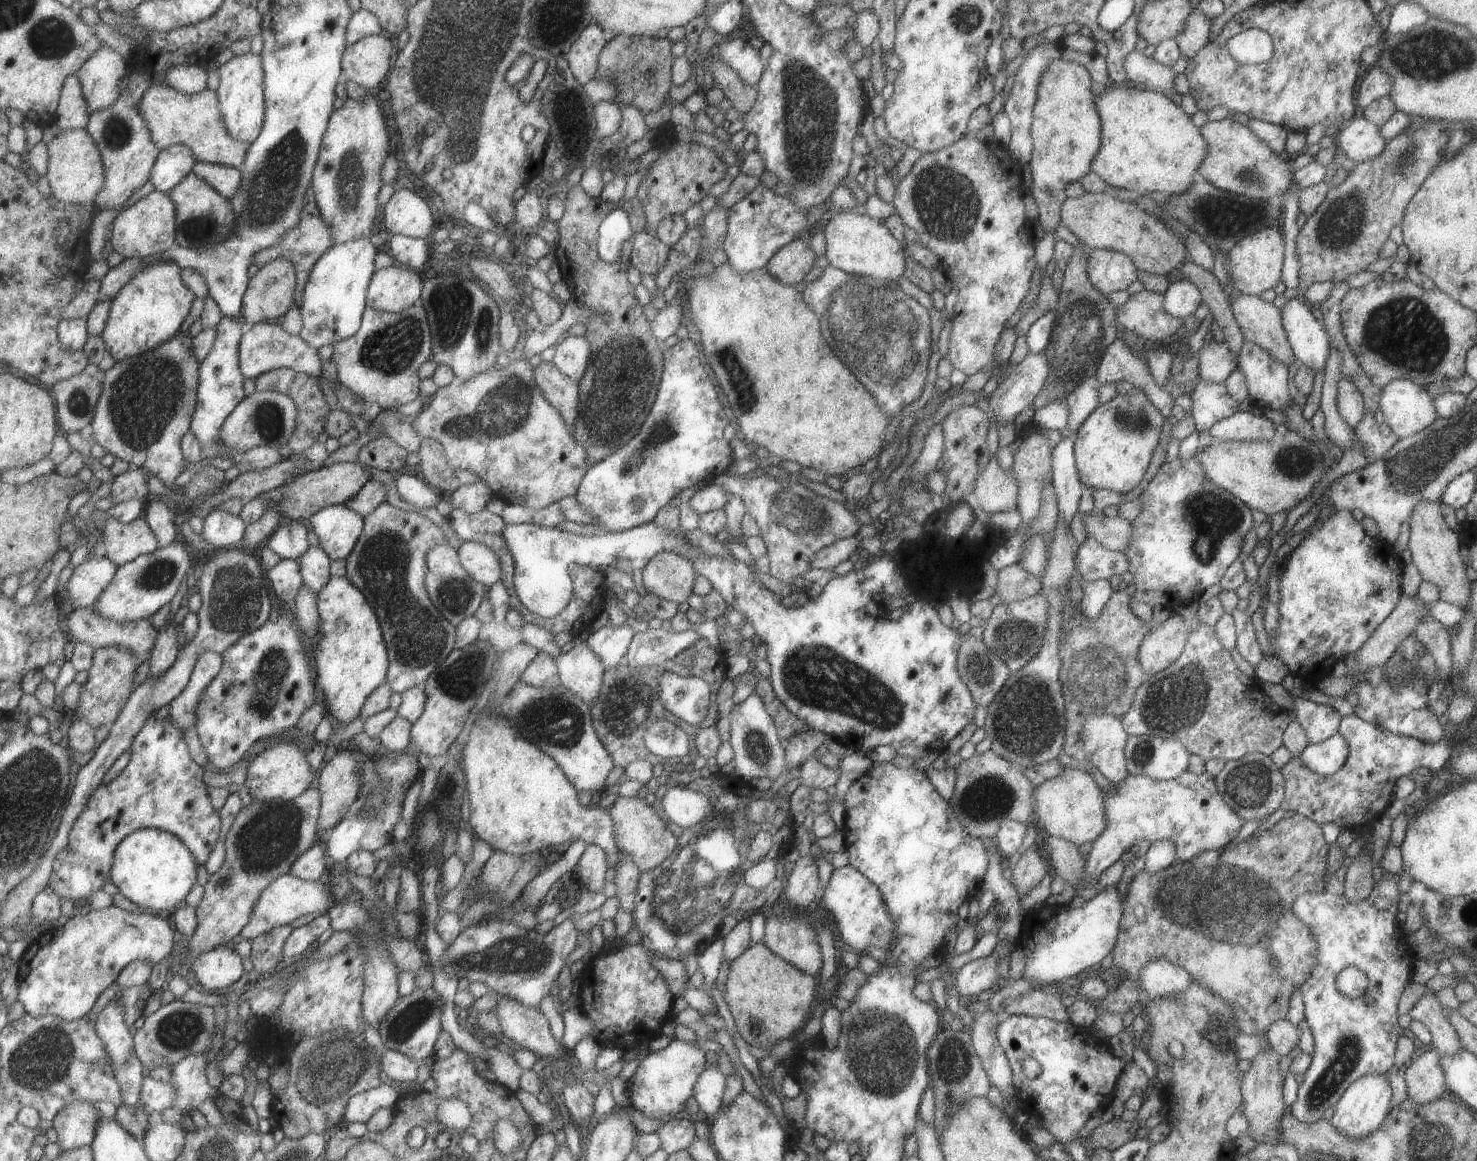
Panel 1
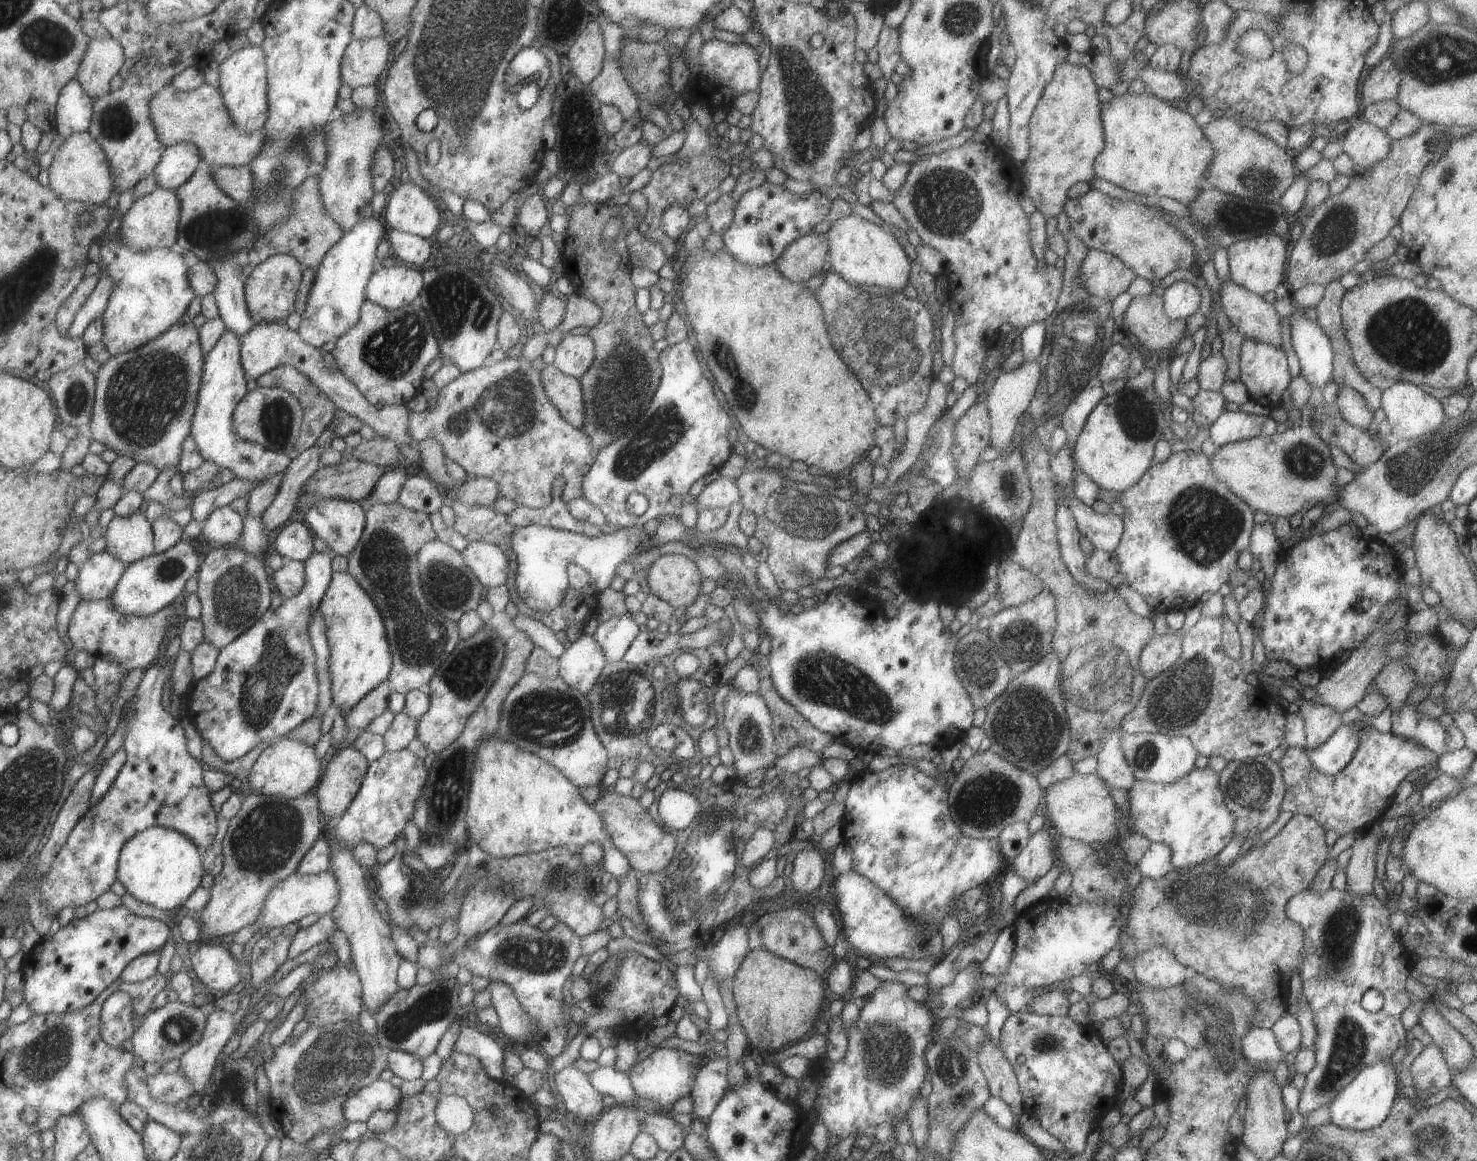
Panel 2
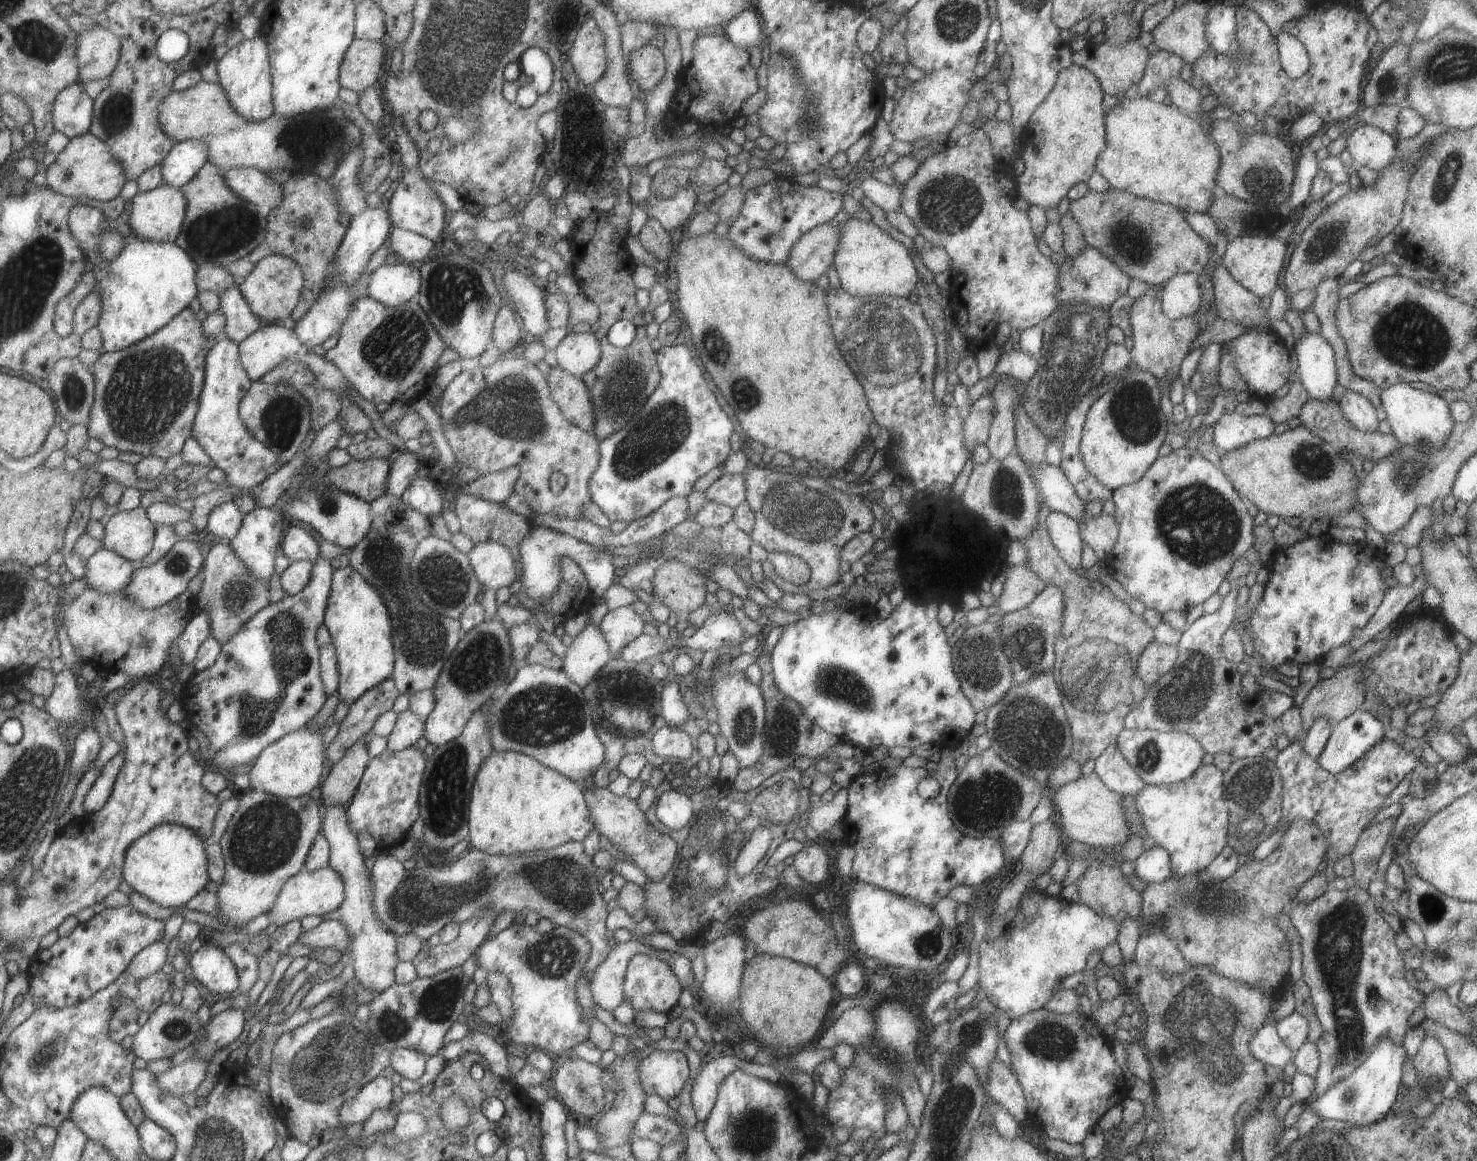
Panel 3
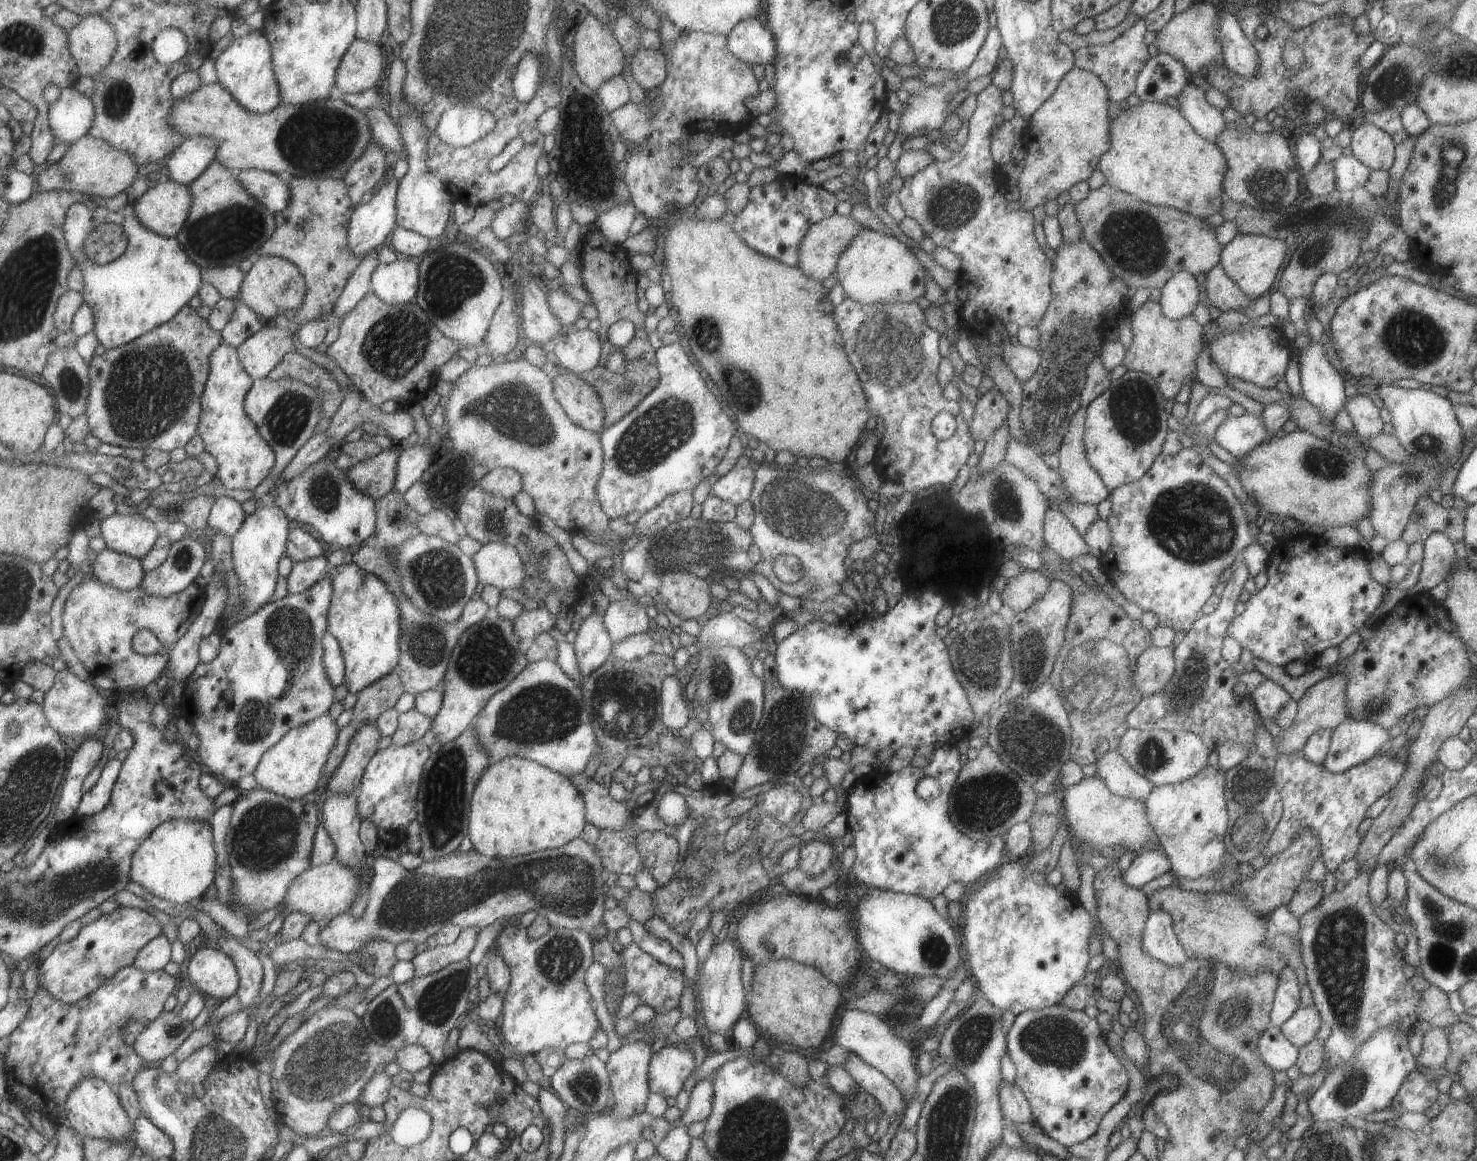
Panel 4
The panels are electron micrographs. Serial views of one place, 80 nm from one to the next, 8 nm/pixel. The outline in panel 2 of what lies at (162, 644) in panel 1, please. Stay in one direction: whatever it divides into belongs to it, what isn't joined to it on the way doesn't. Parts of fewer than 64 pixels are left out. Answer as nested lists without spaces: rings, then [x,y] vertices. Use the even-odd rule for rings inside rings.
[[[163,658],[153,662],[145,670],[135,695],[125,706],[130,710],[130,718],[125,722],[128,726],[124,746],[128,752],[127,762],[110,791],[98,803],[95,803],[75,825],[67,844],[54,860],[49,874],[39,883],[39,899],[43,904],[41,909],[51,919],[56,918],[63,908],[74,909],[77,906],[85,906],[85,904],[97,900],[103,892],[107,892],[113,886],[113,882],[118,880],[119,859],[123,846],[130,838],[145,829],[159,825],[186,834],[198,846],[203,856],[216,841],[219,815],[218,810],[213,806],[207,783],[203,782],[203,772],[207,767],[189,754],[187,736],[185,736],[185,728],[181,724],[180,717],[169,714],[161,702],[163,688],[167,684],[167,680],[173,678],[173,670],[175,670],[175,659],[173,660],[173,658],[169,658],[169,660]]]

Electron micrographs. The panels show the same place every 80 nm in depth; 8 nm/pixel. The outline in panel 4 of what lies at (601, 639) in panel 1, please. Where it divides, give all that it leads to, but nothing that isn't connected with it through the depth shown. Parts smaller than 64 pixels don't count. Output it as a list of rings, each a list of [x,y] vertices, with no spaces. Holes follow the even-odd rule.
[[[632,597],[609,602],[602,623],[612,644],[621,642],[628,636],[647,632],[649,616],[645,612],[645,607]]]

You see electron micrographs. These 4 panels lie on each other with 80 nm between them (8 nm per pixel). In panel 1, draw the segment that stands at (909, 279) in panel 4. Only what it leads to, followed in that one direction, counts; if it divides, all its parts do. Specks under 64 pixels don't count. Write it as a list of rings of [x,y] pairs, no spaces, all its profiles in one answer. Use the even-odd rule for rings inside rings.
[[[864,211],[837,212],[822,227],[825,239],[825,255],[823,259],[831,267],[871,280],[897,282],[903,275],[906,253],[899,241],[893,238],[880,221],[870,218]]]

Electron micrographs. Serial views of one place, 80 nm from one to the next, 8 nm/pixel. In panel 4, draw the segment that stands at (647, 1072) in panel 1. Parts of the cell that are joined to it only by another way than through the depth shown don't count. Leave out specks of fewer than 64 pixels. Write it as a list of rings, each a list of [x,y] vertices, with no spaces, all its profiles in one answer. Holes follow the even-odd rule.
[[[675,1040],[651,1055],[649,1062],[649,1089],[663,1098],[675,1097],[687,1086],[695,1072],[693,1055],[678,1049]]]

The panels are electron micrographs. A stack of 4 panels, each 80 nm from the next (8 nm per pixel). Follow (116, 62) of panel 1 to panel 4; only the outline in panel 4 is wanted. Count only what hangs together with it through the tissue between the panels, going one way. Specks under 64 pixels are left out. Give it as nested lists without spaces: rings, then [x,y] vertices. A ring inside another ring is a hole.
[[[101,13],[82,16],[82,22],[69,34],[70,47],[82,76],[95,77],[111,64],[118,52],[118,31]]]

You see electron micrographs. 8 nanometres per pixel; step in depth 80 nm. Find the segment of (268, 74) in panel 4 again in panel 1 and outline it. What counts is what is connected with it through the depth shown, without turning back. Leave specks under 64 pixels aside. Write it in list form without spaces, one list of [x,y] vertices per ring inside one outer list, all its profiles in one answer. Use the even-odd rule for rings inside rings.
[[[251,52],[245,56],[236,56],[219,67],[220,88],[218,98],[221,100],[221,111],[226,119],[227,130],[244,142],[255,142],[265,126],[266,106],[266,71],[263,56]]]

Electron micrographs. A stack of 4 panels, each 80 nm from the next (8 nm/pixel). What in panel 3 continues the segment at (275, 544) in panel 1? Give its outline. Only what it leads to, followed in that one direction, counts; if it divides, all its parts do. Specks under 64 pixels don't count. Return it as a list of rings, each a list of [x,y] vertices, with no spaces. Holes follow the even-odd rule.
[[[291,525],[282,538],[281,552],[294,561],[316,561],[319,558],[319,543],[303,526]]]

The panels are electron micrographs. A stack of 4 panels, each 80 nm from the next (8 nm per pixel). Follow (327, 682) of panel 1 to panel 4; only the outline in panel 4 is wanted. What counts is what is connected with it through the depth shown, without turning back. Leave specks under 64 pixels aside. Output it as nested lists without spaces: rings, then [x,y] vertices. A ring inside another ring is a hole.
[[[357,563],[331,566],[334,596],[328,630],[341,643],[345,657],[348,692],[359,694],[368,686],[398,670],[401,656],[402,614],[398,598],[377,575],[369,574]]]

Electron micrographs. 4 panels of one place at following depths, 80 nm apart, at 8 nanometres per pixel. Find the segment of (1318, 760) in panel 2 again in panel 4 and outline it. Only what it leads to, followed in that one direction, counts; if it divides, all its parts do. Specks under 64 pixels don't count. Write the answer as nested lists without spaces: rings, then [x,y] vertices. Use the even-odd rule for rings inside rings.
[[[1349,715],[1331,731],[1322,765],[1332,773],[1340,773],[1365,762],[1375,753],[1387,751],[1390,746],[1391,737],[1372,719]]]

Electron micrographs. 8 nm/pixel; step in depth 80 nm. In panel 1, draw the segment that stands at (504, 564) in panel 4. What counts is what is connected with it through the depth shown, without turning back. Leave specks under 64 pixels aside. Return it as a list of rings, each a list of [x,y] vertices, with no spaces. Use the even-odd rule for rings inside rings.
[[[463,541],[459,557],[465,570],[485,587],[493,587],[503,578],[503,564],[499,554],[485,544]]]

